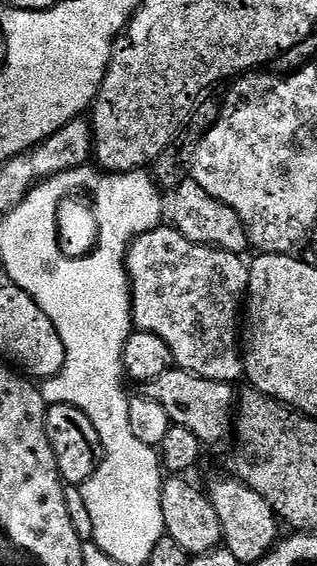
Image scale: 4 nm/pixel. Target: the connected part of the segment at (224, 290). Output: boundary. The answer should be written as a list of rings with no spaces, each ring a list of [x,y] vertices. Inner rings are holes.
[[[160,224],[135,238],[129,247],[131,321],[145,332],[153,332],[171,349],[171,361],[178,369],[205,380],[235,384],[244,377],[241,346],[241,311],[245,306],[251,271],[248,263],[233,252],[193,244],[174,225]]]

